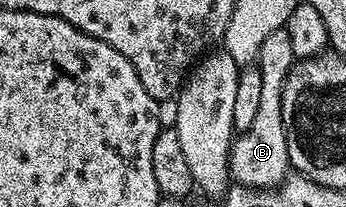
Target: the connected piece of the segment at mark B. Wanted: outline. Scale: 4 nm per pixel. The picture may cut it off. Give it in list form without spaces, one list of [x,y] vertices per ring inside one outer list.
[[[285,27],[272,31],[265,38],[265,43],[261,43],[257,58],[262,80],[261,107],[257,110],[257,119],[253,119],[248,129],[242,130],[231,142],[231,180],[236,185],[243,185],[246,189],[274,189],[289,175],[287,140],[281,119],[281,95],[285,79],[296,60],[289,31]]]

